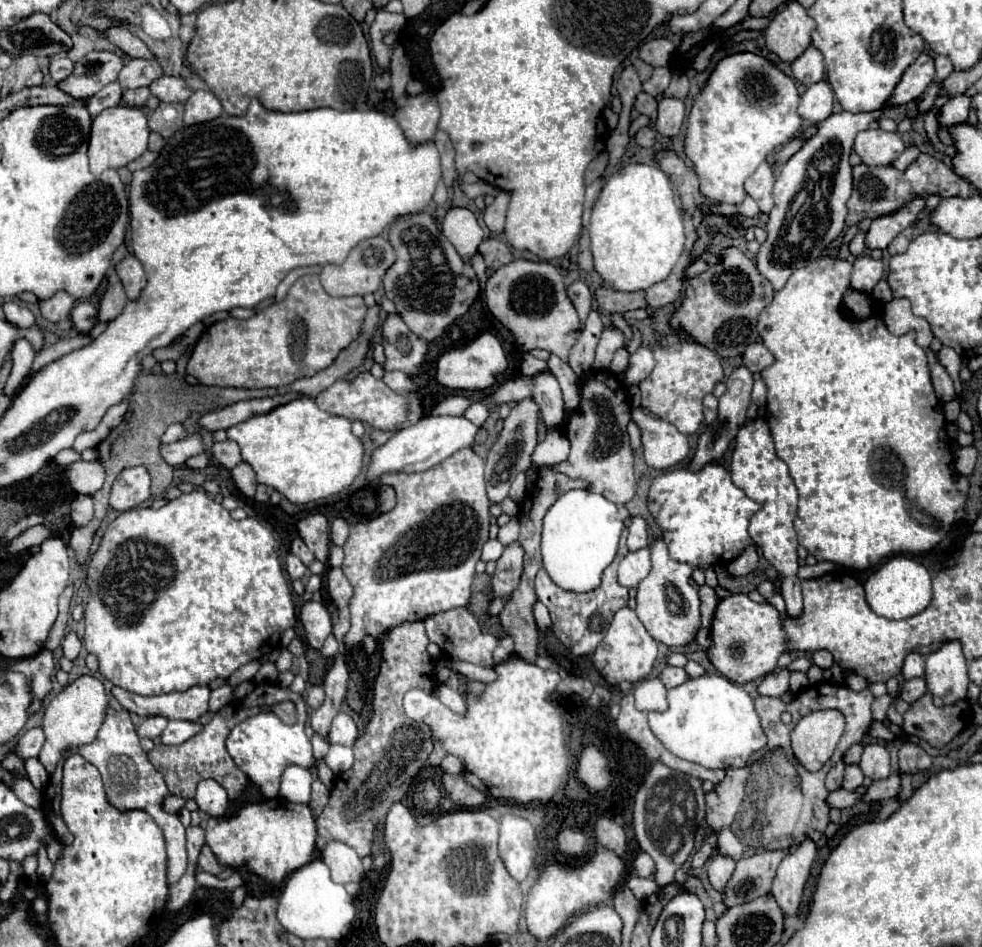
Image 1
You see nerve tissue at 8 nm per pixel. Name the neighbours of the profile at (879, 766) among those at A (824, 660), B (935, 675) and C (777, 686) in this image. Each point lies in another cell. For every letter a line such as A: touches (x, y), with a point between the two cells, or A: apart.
A: apart
B: apart
C: apart

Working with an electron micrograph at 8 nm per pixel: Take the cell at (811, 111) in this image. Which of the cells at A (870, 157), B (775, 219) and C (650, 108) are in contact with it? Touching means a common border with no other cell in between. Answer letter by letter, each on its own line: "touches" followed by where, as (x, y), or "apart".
A: apart
B: touches (826, 117)
C: apart

